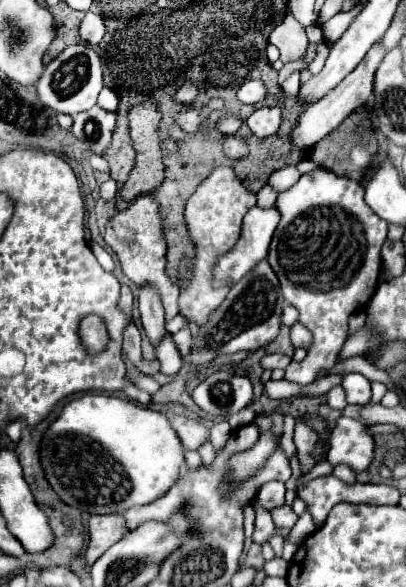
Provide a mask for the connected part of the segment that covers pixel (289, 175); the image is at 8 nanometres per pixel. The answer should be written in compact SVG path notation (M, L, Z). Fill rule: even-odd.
M285 167L285 169L279 169L275 171L271 177L269 177L269 185L275 189L275 191L285 191L289 189L291 185L295 185L295 181L301 177L301 173L297 171L297 167Z

